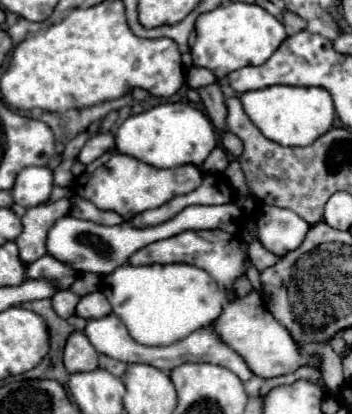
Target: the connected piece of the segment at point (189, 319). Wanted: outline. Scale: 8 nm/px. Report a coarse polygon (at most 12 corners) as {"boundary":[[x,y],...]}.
{"boundary":[[190,264],[102,276],[140,344],[172,344],[220,316],[226,296]]}

